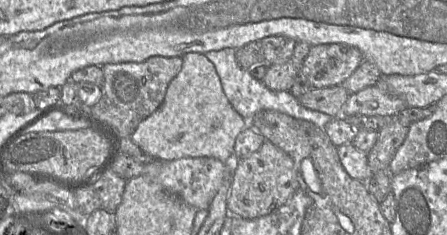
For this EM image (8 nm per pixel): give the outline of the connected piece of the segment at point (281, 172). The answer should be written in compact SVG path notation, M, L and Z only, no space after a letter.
M265 140L260 149L249 157L235 160L227 197L227 211L243 219L259 218L283 205L297 189L298 181L292 158Z

